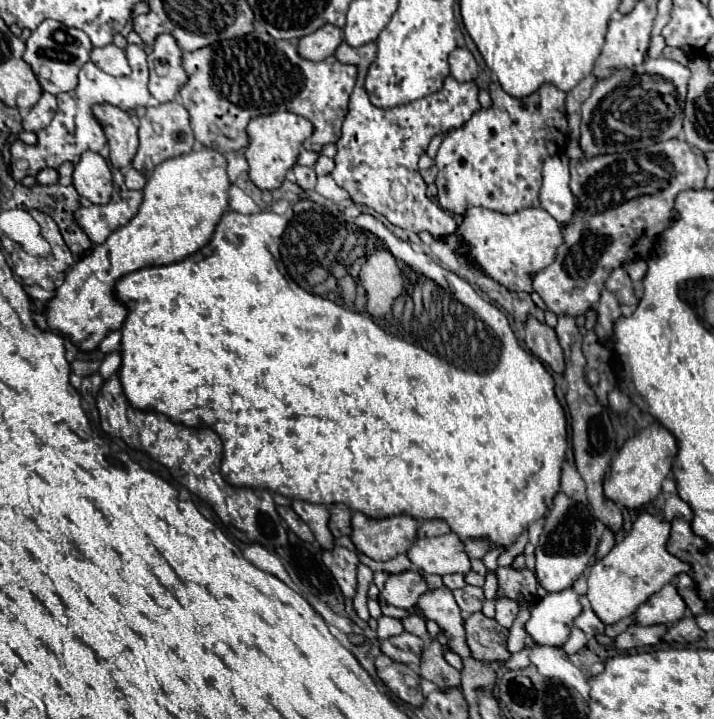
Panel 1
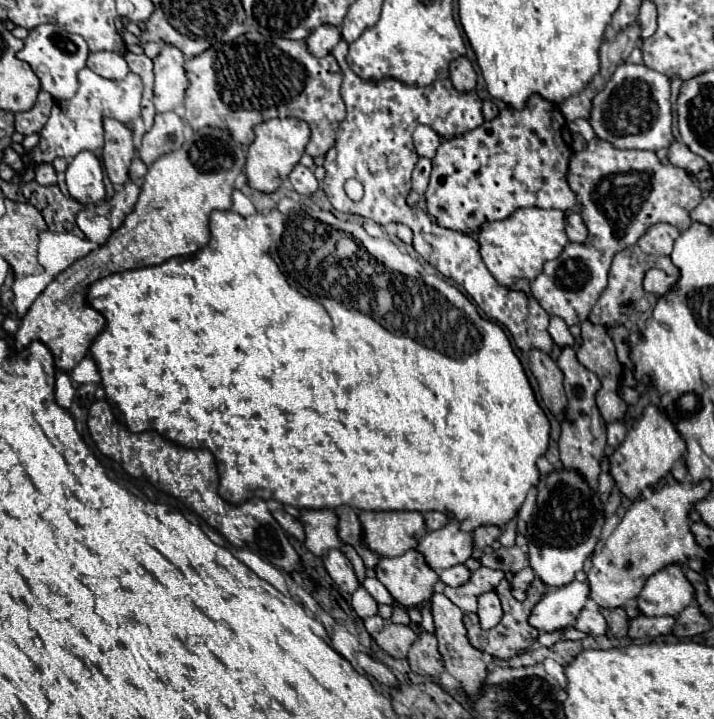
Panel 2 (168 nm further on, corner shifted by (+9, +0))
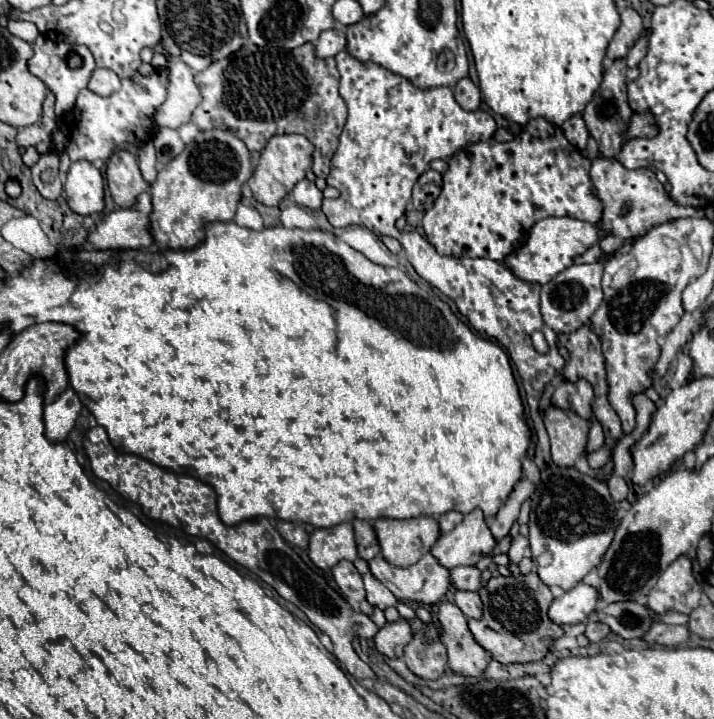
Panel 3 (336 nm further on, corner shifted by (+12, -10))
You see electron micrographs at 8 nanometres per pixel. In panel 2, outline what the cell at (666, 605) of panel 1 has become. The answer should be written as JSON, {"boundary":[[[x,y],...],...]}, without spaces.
{"boundary":[[[671,564],[645,582],[637,602],[645,616],[677,616],[695,602],[695,590],[681,566]]]}

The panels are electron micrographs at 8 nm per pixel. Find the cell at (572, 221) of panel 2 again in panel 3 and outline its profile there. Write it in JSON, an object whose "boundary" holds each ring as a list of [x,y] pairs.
{"boundary":[[[594,244],[594,246],[590,246],[584,254],[580,254],[580,256],[576,256],[574,258],[574,264],[584,264],[584,262],[596,262],[600,258],[600,248],[598,248],[598,244]]]}

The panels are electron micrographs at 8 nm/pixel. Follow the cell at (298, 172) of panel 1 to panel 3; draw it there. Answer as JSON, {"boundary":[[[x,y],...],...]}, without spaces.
{"boundary":[[[300,180],[300,182],[294,186],[294,190],[290,192],[290,196],[292,196],[292,200],[294,200],[296,204],[306,206],[306,208],[312,208],[312,210],[320,208],[320,204],[322,204],[322,192],[320,192],[318,186],[316,186],[314,182],[310,182],[310,180]]]}

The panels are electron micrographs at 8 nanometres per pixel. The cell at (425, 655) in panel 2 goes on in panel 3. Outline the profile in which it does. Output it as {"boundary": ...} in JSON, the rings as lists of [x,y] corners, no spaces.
{"boundary":[[[436,622],[414,634],[402,658],[408,670],[424,680],[438,680],[446,672],[446,648],[438,638]]]}

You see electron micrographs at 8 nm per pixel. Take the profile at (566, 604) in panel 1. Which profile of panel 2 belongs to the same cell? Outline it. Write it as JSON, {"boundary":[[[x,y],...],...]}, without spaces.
{"boundary":[[[577,580],[557,590],[549,590],[541,598],[541,602],[533,608],[529,624],[543,632],[553,632],[571,626],[575,624],[587,598],[589,598],[589,586]]]}

